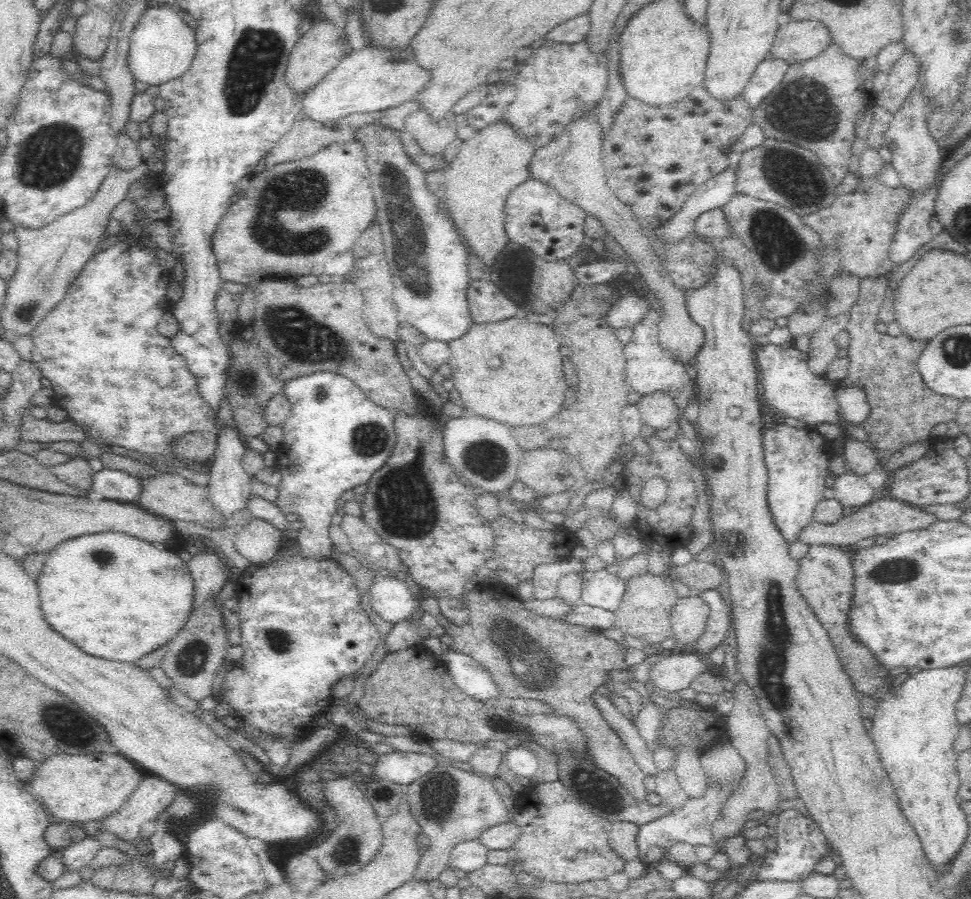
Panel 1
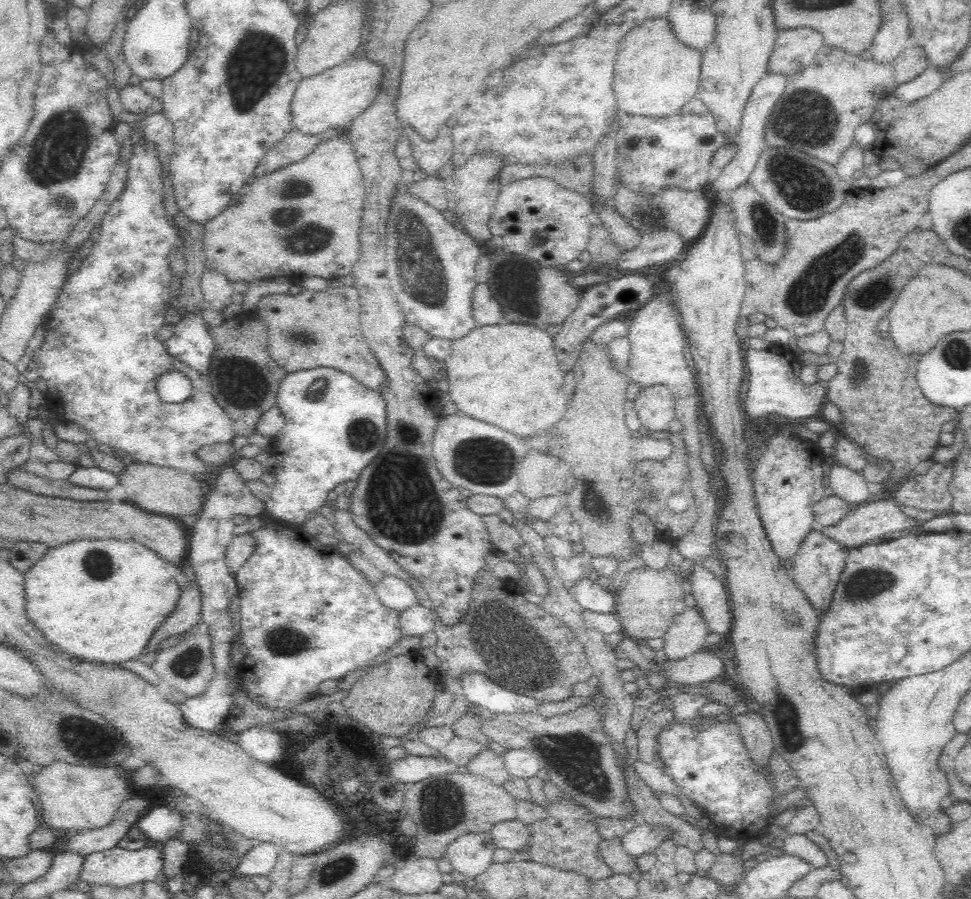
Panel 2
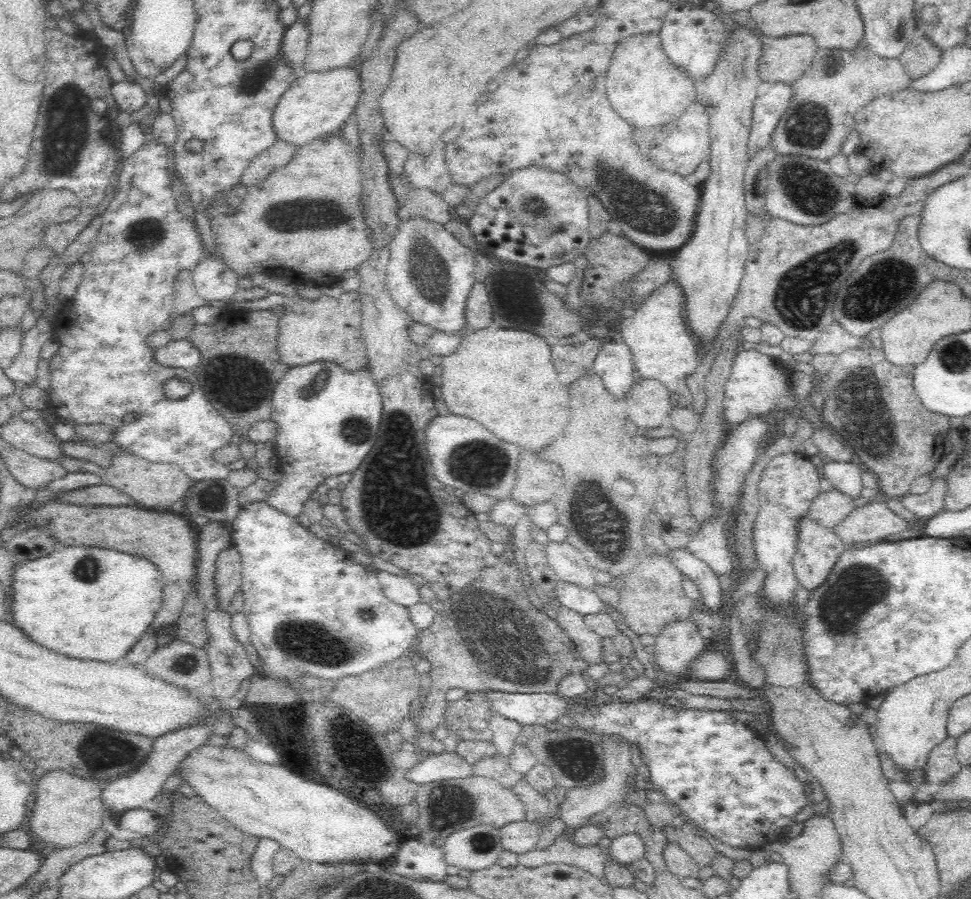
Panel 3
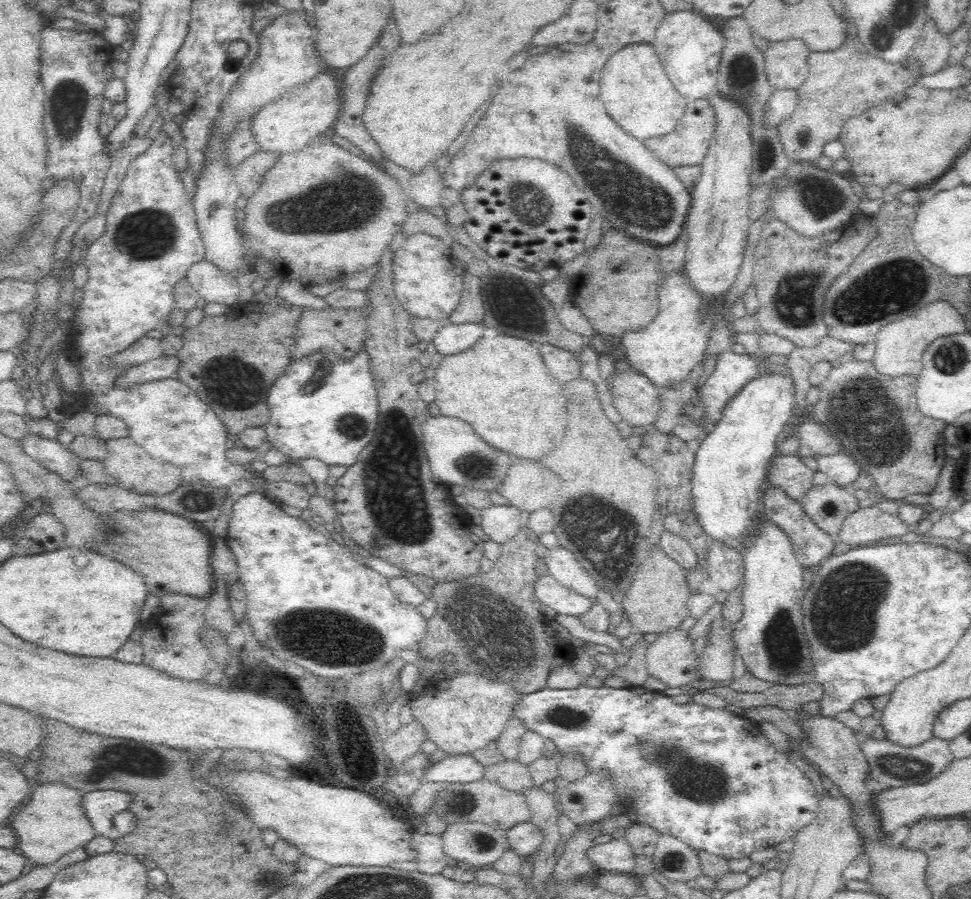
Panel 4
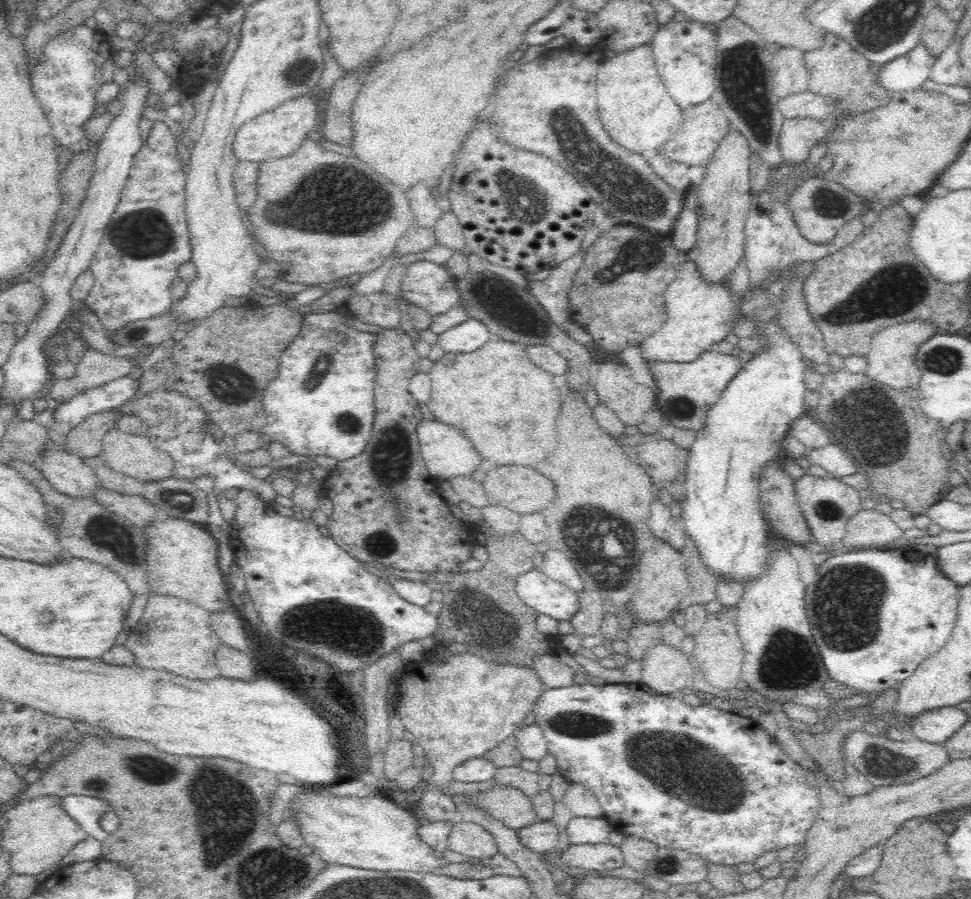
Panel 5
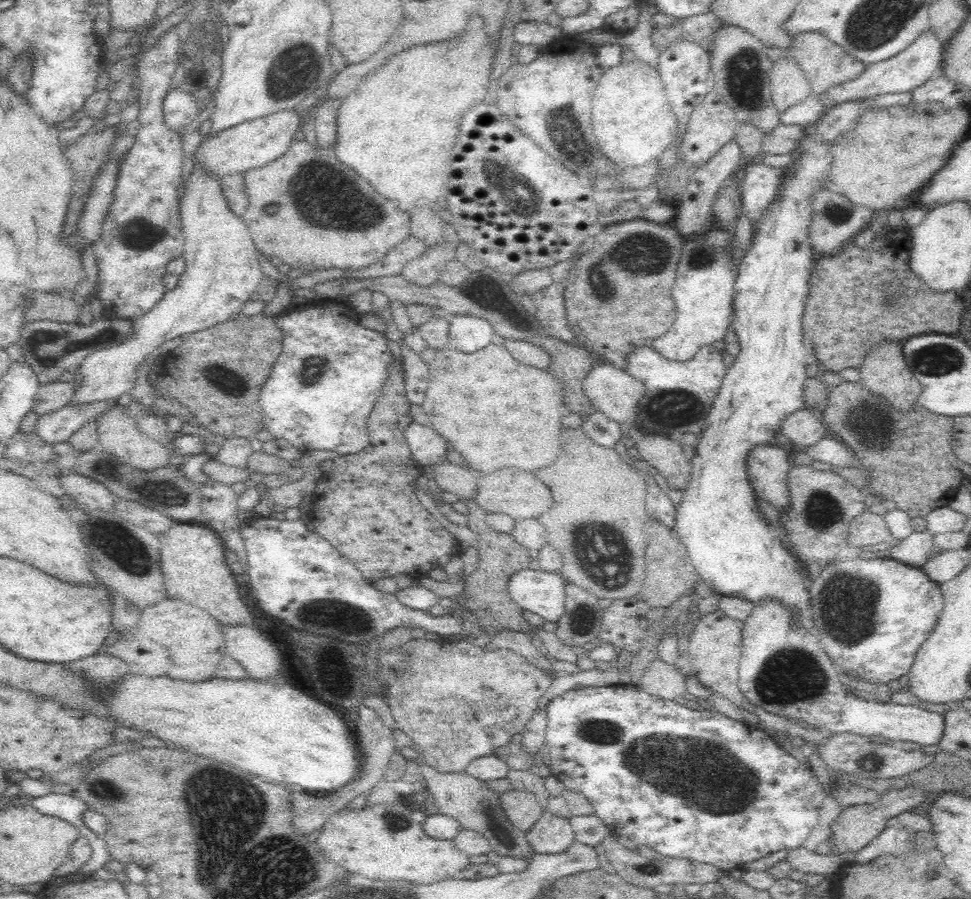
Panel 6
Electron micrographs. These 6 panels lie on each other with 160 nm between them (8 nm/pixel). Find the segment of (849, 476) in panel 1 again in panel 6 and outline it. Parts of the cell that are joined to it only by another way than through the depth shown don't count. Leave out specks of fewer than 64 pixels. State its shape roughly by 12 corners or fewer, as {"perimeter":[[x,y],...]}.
{"perimeter":[[824,437],[804,452],[832,467],[852,467],[854,452],[840,440]]}

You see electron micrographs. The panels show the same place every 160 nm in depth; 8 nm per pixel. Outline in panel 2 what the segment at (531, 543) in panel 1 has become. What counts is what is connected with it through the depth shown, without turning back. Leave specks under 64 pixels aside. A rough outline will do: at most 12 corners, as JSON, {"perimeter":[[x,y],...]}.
{"perimeter":[[483,515],[498,560],[522,567],[516,551],[524,541],[500,515]]}

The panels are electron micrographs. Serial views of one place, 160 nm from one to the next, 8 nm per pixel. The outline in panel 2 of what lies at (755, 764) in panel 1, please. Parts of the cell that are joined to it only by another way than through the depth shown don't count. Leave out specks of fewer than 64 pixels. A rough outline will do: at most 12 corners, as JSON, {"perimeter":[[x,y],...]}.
{"perimeter":[[754,712],[732,716],[747,754],[768,766],[774,749],[765,720]]}

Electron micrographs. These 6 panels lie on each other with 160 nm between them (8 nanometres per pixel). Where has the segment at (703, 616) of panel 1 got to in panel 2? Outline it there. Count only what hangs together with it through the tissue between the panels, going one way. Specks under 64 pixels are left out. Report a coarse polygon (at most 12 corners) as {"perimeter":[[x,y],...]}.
{"perimeter":[[697,608],[673,616],[663,637],[666,661],[706,645],[710,633]]}

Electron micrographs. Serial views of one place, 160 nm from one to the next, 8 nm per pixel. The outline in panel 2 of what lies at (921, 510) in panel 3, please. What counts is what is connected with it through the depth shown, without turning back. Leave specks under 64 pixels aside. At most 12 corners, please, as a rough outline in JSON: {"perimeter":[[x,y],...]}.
{"perimeter":[[954,462],[932,464],[900,483],[892,499],[936,514],[950,511]]}

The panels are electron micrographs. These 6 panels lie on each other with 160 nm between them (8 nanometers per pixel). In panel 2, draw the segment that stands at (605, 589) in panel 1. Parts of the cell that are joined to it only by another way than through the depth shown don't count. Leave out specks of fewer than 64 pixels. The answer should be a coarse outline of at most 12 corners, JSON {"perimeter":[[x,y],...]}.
{"perimeter":[[587,575],[567,589],[583,610],[612,613],[614,590]]}

